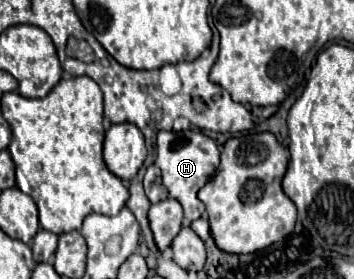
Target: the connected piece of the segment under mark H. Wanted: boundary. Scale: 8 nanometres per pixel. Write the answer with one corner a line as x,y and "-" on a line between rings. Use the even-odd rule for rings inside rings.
199,130
185,132
159,132
157,134
157,160
155,166
163,172
163,184
169,190
169,196
179,200
185,212
185,220
193,222
205,214
205,204
197,198
197,190
211,180
219,166
217,144

